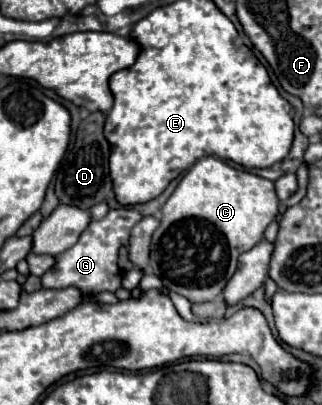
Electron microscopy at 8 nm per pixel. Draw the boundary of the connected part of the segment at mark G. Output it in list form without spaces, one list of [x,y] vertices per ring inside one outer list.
[[[117,208],[109,210],[105,218],[93,220],[89,228],[81,234],[79,242],[69,250],[55,256],[55,268],[47,270],[41,276],[43,288],[79,288],[85,294],[97,294],[103,290],[115,292],[121,288],[121,272],[117,266],[117,252],[121,246],[129,244],[131,228],[141,220],[141,214],[135,208]]]

